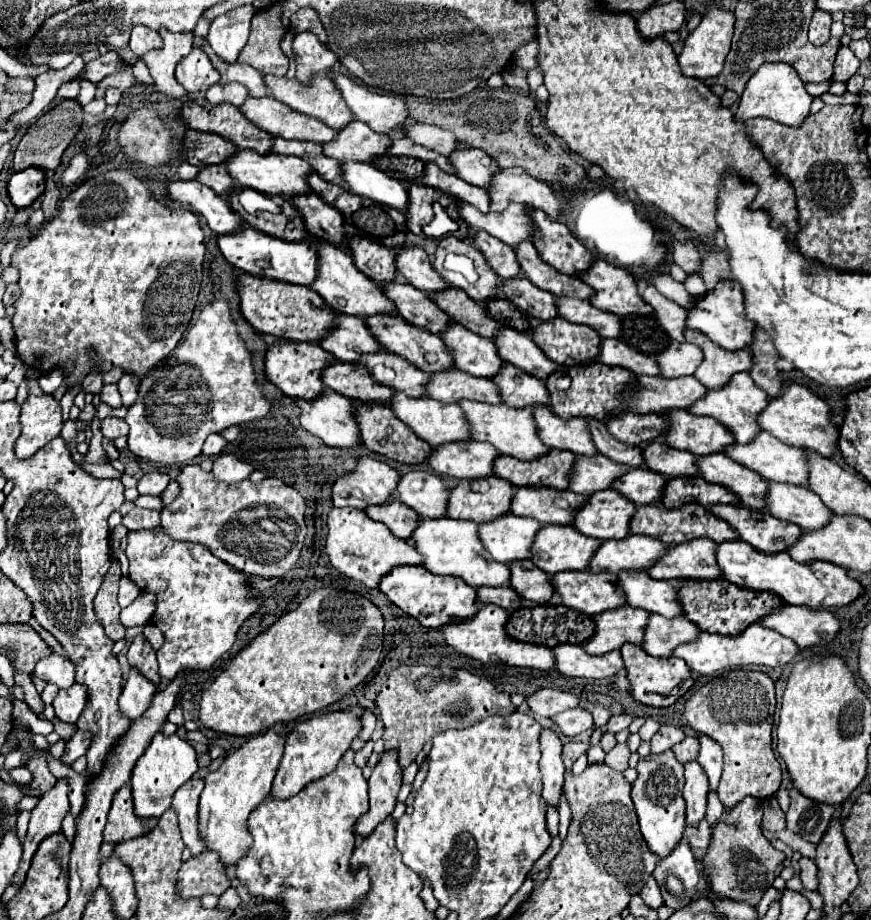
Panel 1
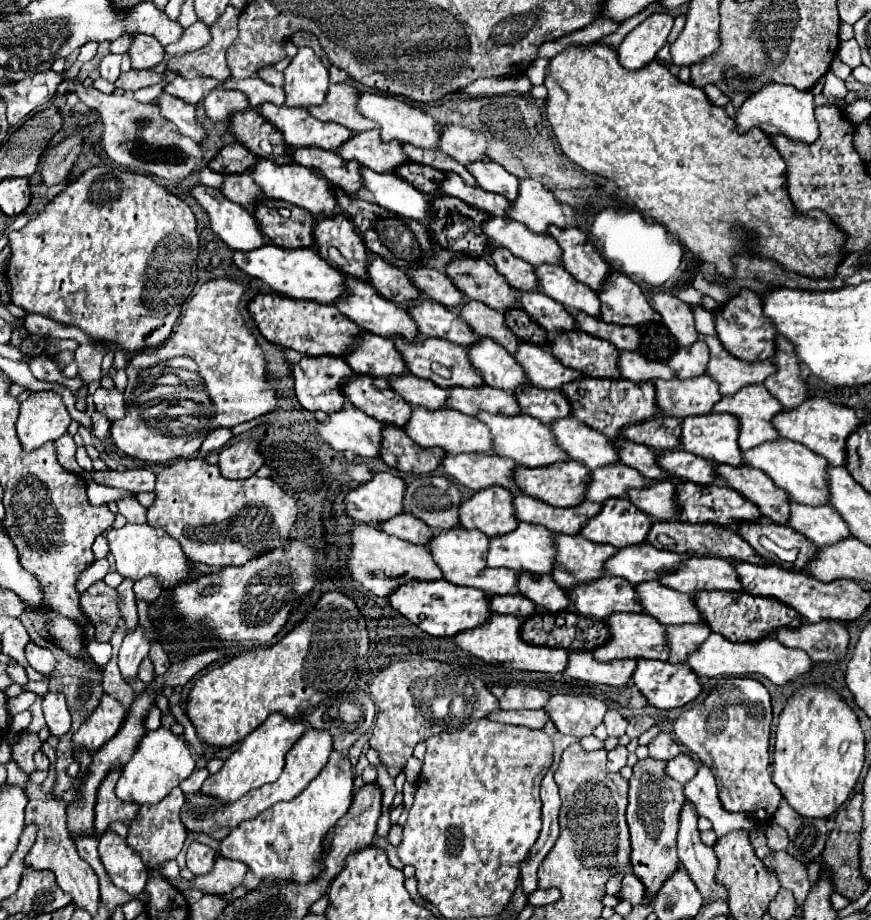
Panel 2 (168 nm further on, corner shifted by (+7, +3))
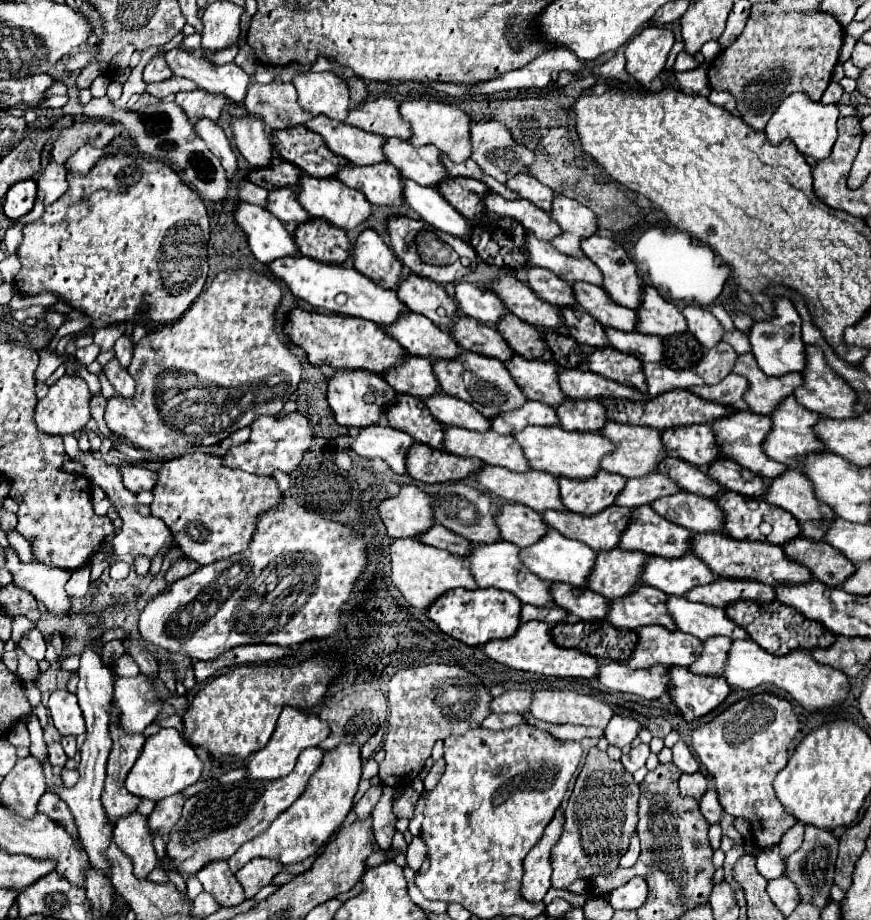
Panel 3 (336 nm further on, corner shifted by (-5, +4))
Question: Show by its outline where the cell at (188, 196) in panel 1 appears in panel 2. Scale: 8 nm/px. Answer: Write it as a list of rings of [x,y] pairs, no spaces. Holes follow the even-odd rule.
[[[196,186],[192,188],[192,196],[208,212],[212,220],[212,230],[224,240],[228,248],[250,252],[266,244],[266,238],[260,226],[256,224],[254,214],[244,206],[224,198],[220,190]]]

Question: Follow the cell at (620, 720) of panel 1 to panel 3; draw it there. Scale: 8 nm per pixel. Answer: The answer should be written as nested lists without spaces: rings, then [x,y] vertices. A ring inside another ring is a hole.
[[[614,715],[614,719],[606,727],[606,739],[610,745],[622,749],[624,745],[630,745],[634,741],[638,731],[640,731],[640,723],[636,719]]]

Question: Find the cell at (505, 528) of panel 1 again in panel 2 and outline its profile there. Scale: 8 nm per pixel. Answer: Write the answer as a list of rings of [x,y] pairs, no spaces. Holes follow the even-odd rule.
[[[520,522],[518,528],[506,536],[490,538],[490,550],[488,550],[488,564],[490,566],[502,566],[514,572],[530,572],[530,574],[552,574],[554,570],[554,558],[556,558],[556,540],[554,534],[548,532],[548,528],[540,528],[536,524],[524,524]]]

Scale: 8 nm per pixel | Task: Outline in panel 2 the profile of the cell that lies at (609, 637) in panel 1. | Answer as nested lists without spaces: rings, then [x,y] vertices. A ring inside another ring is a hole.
[[[616,614],[616,616],[612,616],[612,620],[608,620],[608,628],[612,628],[612,644],[604,644],[604,648],[596,648],[596,652],[592,652],[596,656],[596,660],[600,660],[600,662],[626,660],[626,658],[668,660],[668,656],[670,656],[664,624],[656,622],[648,614]]]

